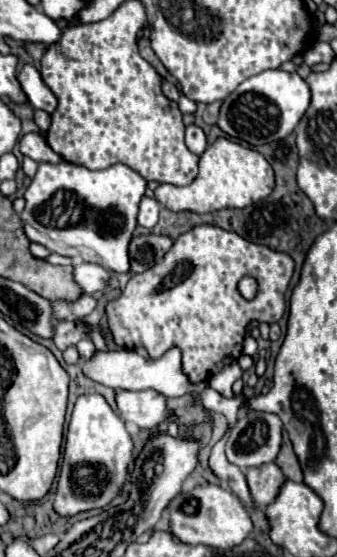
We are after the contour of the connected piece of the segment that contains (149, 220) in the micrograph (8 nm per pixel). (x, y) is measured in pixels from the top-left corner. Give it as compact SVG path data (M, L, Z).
M142 198L140 212L138 212L138 224L144 228L152 228L158 222L158 202L154 198Z

